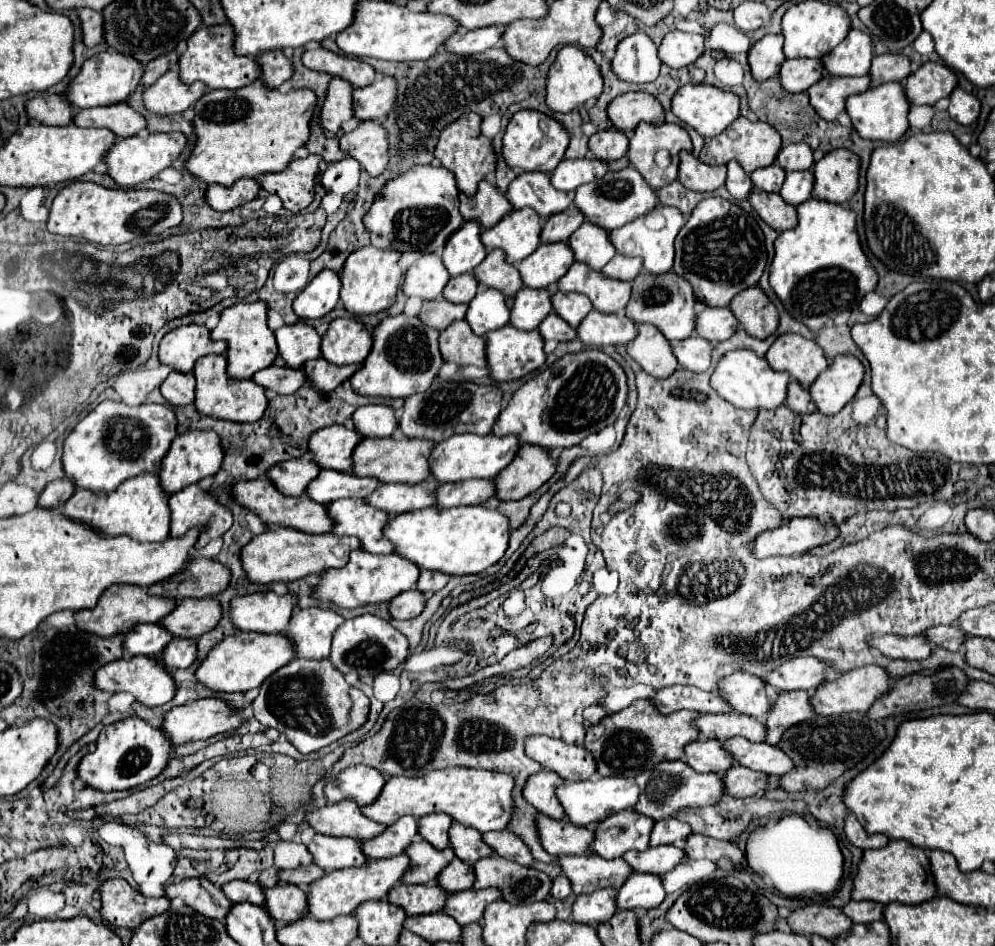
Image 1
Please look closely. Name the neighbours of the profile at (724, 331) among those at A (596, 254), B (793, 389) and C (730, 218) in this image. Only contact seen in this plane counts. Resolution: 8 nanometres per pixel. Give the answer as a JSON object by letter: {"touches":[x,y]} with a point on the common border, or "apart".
{"A":"apart","B":"apart","C":{"touches":[718,306]}}

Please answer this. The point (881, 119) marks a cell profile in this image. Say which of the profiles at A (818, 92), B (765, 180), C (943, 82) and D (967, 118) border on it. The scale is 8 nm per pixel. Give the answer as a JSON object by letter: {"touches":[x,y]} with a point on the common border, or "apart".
{"A":{"touches":[854,94]},"B":"apart","C":{"touches":[905,95]},"D":"apart"}

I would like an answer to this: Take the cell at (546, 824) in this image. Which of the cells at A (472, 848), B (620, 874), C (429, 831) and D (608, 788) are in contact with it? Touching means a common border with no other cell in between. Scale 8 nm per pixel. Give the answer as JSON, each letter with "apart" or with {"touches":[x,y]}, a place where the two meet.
{"A":"apart","B":{"touches":[576,855]},"C":"apart","D":{"touches":[579,825]}}

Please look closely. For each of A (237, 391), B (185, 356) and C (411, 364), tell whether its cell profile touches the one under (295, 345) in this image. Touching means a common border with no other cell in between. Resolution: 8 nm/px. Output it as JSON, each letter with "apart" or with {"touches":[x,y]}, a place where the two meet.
{"A":"apart","B":"apart","C":"apart"}

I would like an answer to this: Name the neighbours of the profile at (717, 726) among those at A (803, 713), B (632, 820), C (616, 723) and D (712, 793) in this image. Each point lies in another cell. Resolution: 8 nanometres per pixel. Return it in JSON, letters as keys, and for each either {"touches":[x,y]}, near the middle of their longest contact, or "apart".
{"A":{"touches":[765,730]},"B":"apart","C":{"touches":[696,726]},"D":"apart"}

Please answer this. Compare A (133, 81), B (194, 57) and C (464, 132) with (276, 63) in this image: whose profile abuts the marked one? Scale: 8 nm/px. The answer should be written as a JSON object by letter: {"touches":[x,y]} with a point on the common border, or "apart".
{"A":"apart","B":{"touches":[259,66]},"C":"apart"}

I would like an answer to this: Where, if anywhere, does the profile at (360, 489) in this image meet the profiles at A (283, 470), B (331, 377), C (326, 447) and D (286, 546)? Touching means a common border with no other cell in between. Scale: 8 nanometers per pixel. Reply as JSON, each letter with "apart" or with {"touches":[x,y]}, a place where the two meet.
{"A":{"touches":[312,479]},"B":"apart","C":{"touches":[336,470]},"D":"apart"}

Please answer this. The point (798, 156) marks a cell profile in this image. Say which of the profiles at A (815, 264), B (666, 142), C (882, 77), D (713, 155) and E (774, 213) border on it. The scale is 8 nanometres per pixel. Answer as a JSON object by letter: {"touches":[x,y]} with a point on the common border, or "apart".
{"A":"apart","B":"apart","C":"apart","D":{"touches":[776,154]},"E":"apart"}

